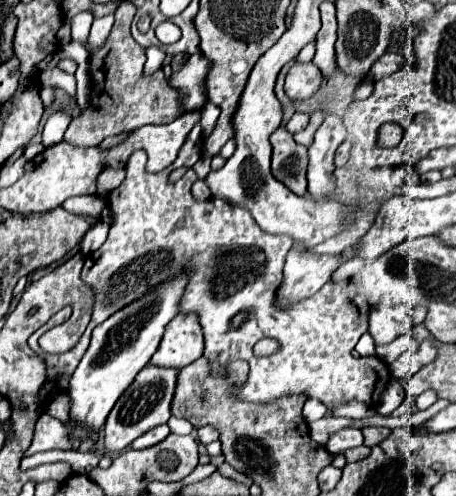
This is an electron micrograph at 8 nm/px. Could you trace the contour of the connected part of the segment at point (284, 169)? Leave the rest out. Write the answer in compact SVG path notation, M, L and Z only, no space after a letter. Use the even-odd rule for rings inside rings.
M279 127L271 135L271 171L293 193L307 193L307 149L293 141L293 135Z

